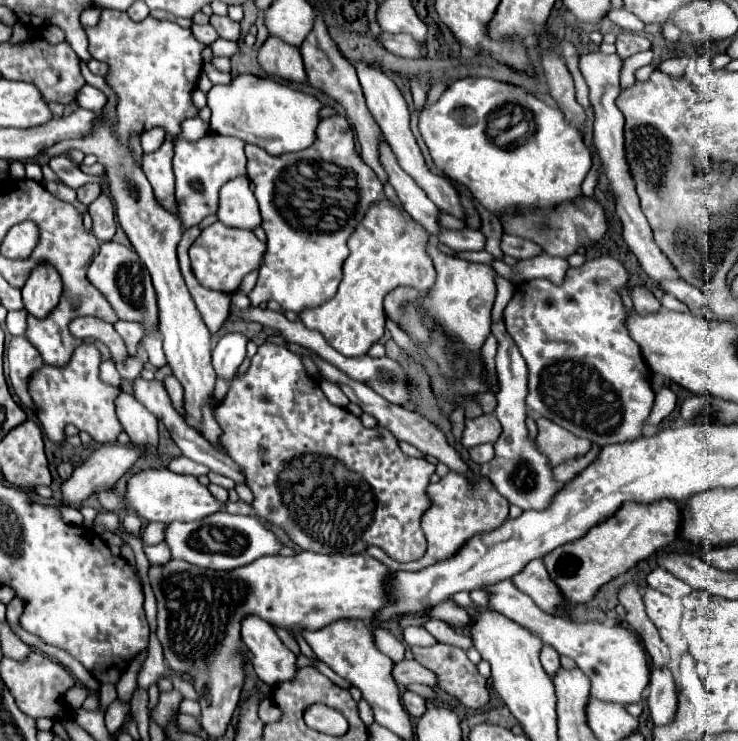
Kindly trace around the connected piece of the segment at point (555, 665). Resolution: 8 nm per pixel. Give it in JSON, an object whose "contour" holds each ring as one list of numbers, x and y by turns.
{"contour":[[544,646,542,652,540,652,540,662,542,662,542,668,546,670,548,676,554,676,554,672,558,672,562,668,560,664,560,654,550,648,550,646]]}

